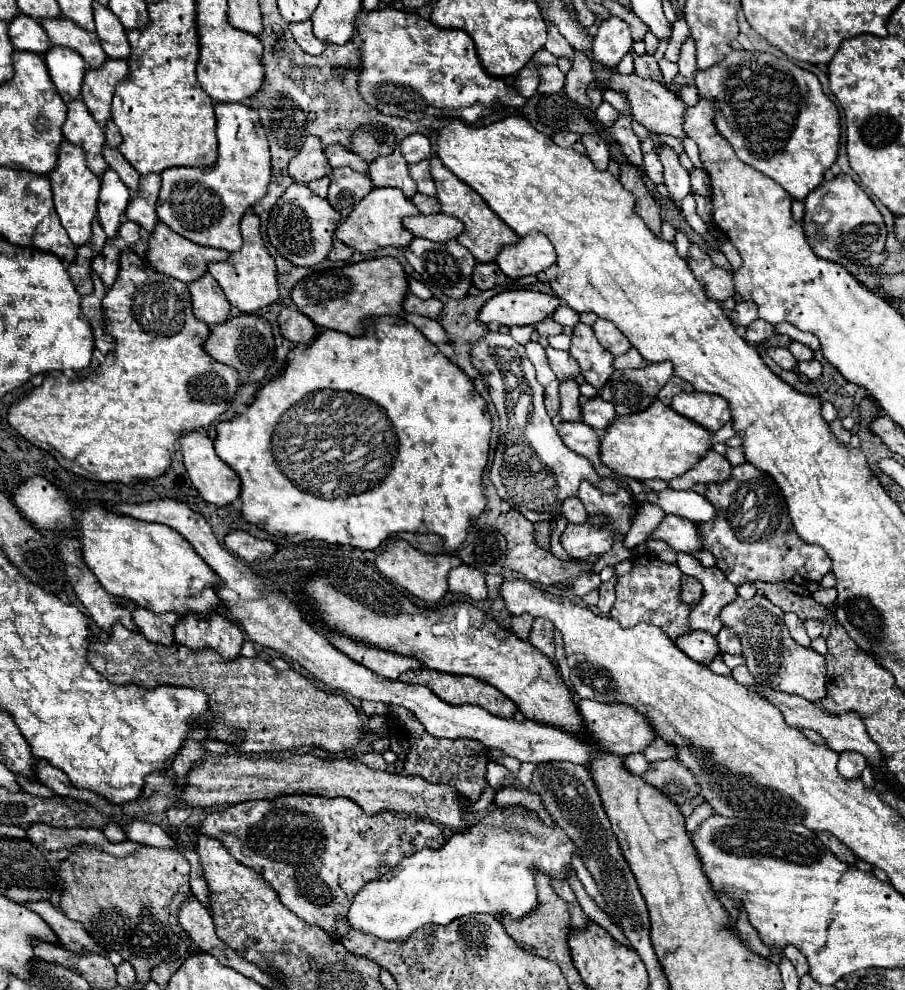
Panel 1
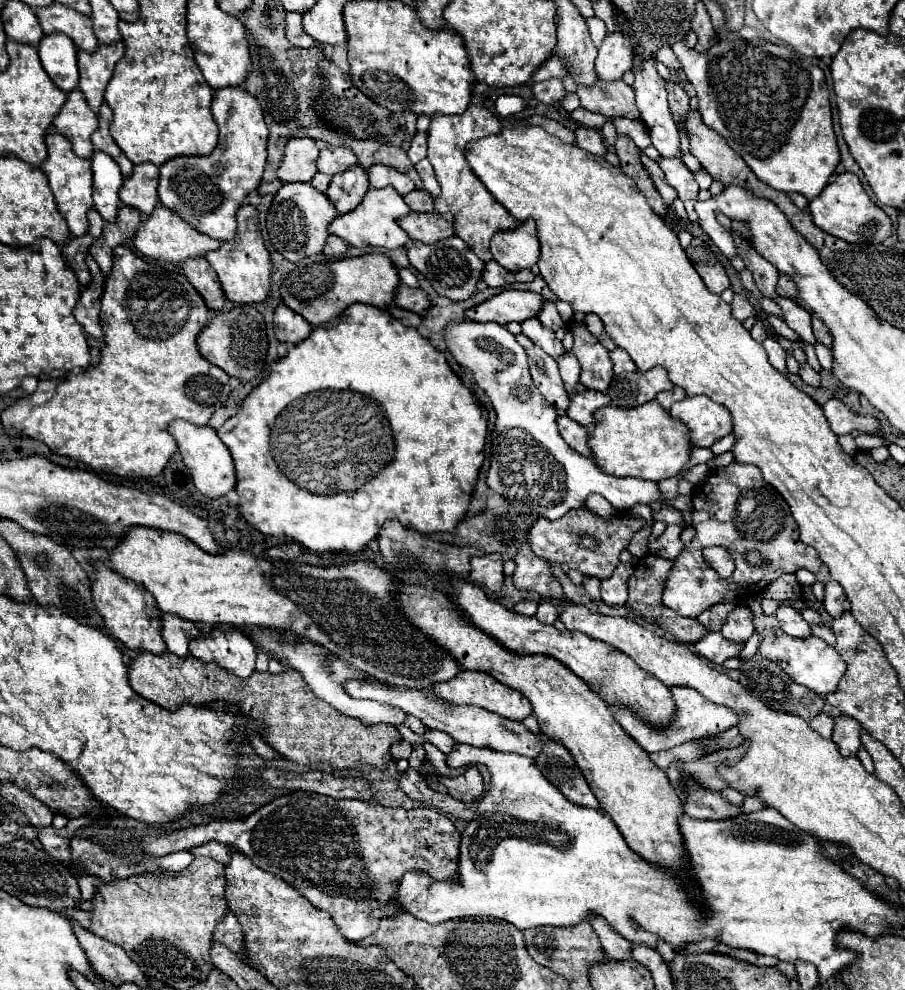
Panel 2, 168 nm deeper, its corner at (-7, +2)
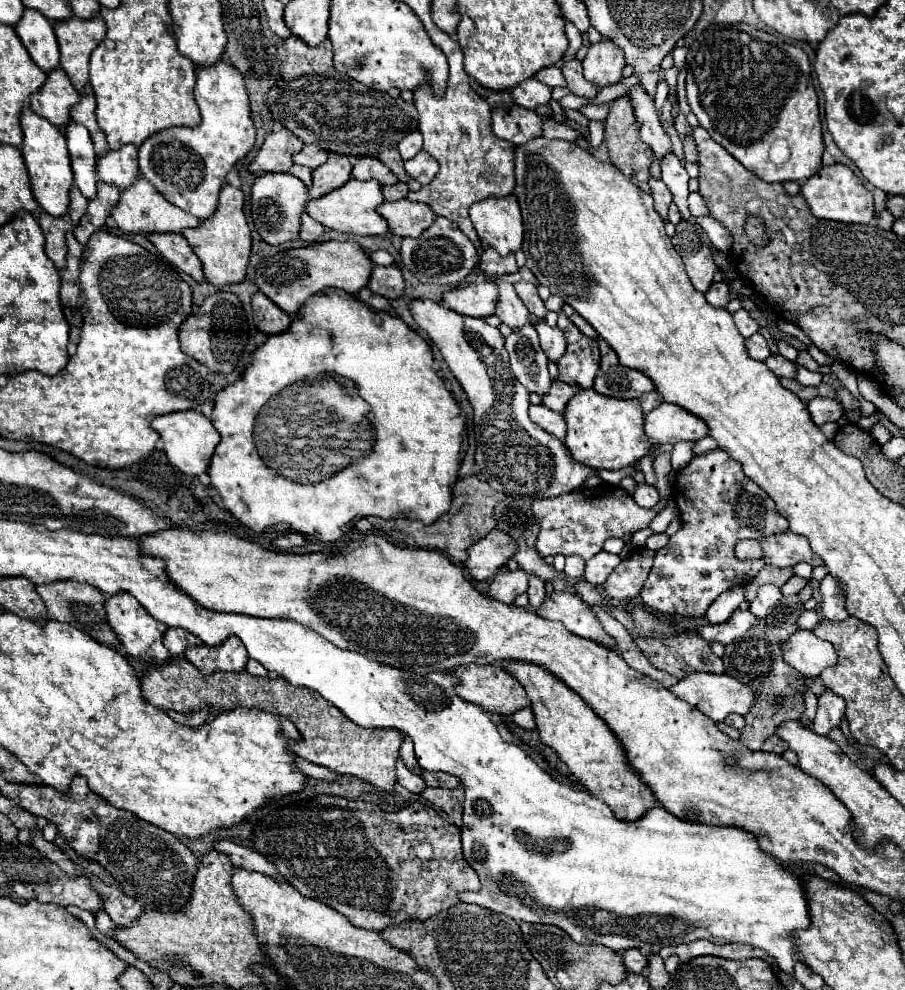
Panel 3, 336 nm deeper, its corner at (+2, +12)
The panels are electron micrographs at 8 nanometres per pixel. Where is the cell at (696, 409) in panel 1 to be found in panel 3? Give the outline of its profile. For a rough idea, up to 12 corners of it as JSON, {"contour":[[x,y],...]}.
{"contour":[[675,404],[645,416],[653,448],[695,442],[707,424]]}

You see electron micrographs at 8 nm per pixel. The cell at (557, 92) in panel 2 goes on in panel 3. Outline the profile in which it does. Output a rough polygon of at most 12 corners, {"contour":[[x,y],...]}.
{"contour":[[527,78],[511,90],[517,106],[549,104],[551,88]]}

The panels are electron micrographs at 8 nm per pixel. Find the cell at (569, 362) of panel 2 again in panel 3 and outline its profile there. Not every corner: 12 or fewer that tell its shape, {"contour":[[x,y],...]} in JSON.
{"contour":[[545,318],[535,322],[541,348],[557,362],[567,346],[563,332]]}

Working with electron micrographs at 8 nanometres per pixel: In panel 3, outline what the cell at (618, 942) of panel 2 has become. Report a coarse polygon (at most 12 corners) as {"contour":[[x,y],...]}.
{"contour":[[639,950],[623,954],[627,970],[643,974],[647,968],[647,956]]}

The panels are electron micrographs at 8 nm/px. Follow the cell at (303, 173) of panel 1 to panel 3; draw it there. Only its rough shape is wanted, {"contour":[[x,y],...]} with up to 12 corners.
{"contour":[[287,128],[267,134],[249,172],[287,172],[303,148]]}

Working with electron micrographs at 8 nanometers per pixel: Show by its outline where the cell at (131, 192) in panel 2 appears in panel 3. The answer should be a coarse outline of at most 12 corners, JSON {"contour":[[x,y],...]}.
{"contour":[[137,148],[97,158],[97,178],[129,188],[139,176]]}

